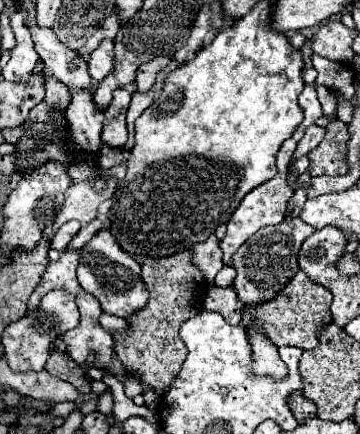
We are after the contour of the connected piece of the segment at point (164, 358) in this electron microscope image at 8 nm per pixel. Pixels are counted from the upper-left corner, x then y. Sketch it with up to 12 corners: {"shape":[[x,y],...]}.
{"shape":[[192,251],[146,259],[148,303],[112,333],[126,369],[164,395],[188,349],[178,327],[208,283]]}

